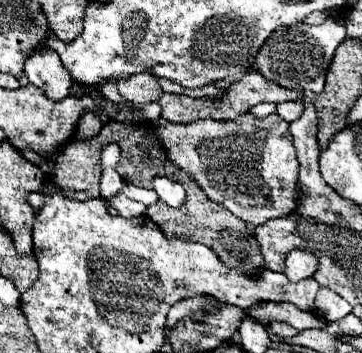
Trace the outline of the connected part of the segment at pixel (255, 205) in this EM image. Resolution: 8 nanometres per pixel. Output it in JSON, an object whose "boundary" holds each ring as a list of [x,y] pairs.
{"boundary":[[[252,114],[238,116],[236,120],[216,122],[216,120],[196,120],[192,124],[174,124],[164,120],[162,116],[154,122],[158,140],[166,150],[168,158],[184,172],[188,172],[196,184],[204,190],[204,194],[212,200],[228,208],[234,216],[244,220],[250,226],[260,226],[270,218],[286,216],[296,206],[296,182],[298,182],[298,160],[292,144],[292,134],[288,130],[288,122],[284,122],[278,114],[270,114],[268,118],[254,118]]]}

